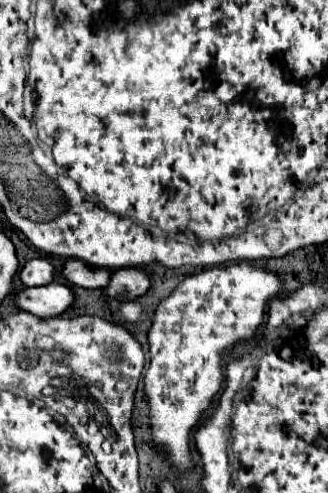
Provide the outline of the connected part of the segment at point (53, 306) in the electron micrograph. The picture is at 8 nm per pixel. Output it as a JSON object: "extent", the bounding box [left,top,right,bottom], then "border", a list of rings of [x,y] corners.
{"extent":[16,283,76,317],"border":[[[48,283],[44,287],[28,287],[18,293],[16,305],[38,317],[56,317],[72,307],[76,295],[66,283]]]}

